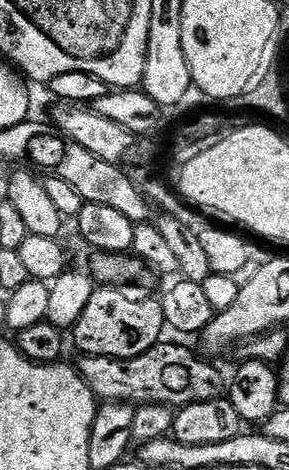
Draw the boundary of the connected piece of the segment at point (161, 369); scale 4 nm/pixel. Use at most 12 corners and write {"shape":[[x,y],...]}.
{"shape":[[178,343],[131,359],[82,355],[95,400],[217,399],[224,375]]}

